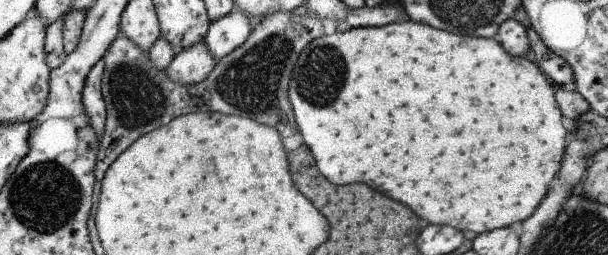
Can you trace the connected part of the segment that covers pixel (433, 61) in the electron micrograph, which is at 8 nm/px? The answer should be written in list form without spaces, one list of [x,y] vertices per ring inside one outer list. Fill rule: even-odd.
[[[410,19],[380,27],[338,30],[334,35],[323,35],[310,42],[300,54],[292,75],[290,95],[294,97],[293,108],[304,144],[316,160],[320,173],[337,186],[366,183],[377,192],[404,203],[429,224],[452,226],[462,233],[474,231],[480,235],[524,221],[537,210],[536,207],[548,191],[548,183],[558,173],[562,159],[565,159],[570,134],[564,129],[562,113],[554,99],[555,85],[548,83],[546,75],[542,75],[542,71],[532,61],[528,61],[528,56],[510,57],[509,52],[494,38],[455,34]]]

